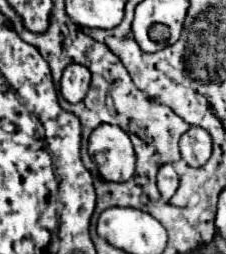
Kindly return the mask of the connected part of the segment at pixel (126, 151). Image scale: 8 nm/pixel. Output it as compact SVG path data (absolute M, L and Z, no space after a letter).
M100 124L98 128L94 128L90 134L88 152L92 156L102 152L106 156L106 162L98 166L98 172L104 180L126 182L132 178L136 154L128 134L120 126Z

